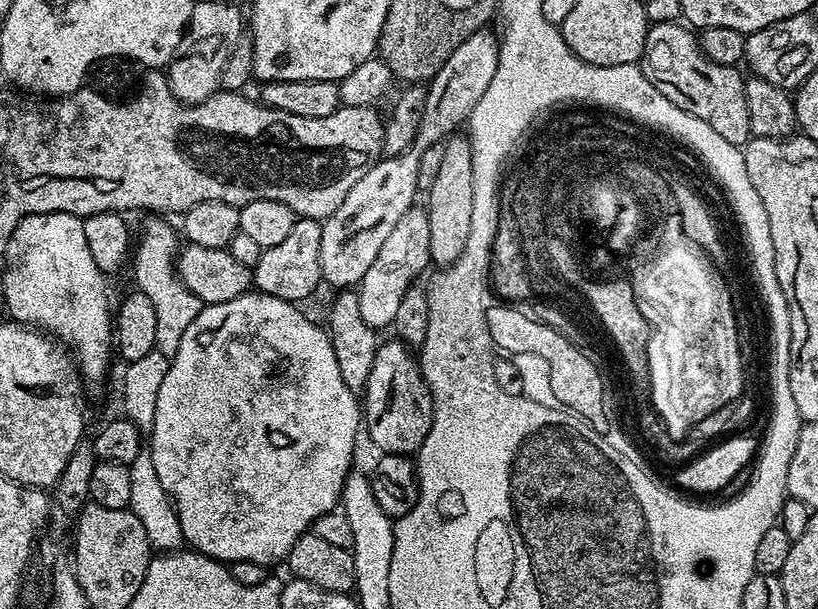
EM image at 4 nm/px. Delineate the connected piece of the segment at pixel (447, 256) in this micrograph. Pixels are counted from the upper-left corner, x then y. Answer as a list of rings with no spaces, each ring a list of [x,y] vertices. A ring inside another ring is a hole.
[[[453,134],[443,141],[444,153],[438,174],[434,178],[434,186],[426,189],[428,204],[426,211],[428,214],[428,249],[432,255],[431,263],[436,266],[447,266],[462,254],[466,248],[466,238],[470,234],[470,213],[474,202],[473,170],[472,170],[472,147],[467,135]]]

